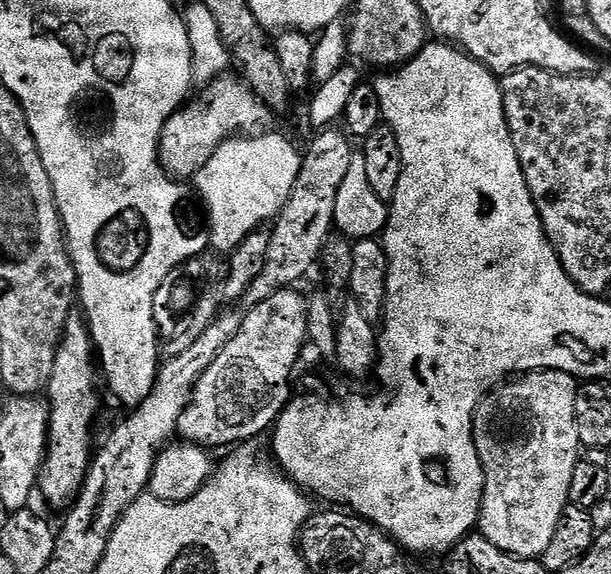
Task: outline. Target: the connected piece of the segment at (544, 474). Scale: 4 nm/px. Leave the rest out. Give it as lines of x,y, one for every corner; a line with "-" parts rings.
540,369
537,373
525,373
505,380
488,392
488,396
483,397
476,408
476,414
472,420
472,434
474,435
474,443
478,447
478,455
484,472
484,494
480,504
478,533
479,536
490,539
490,543
494,543
494,547
498,547
515,557
543,558
546,547
550,544
550,539
558,527
558,519
562,519
562,511
569,504
570,479
574,475
574,467
577,461
581,460
582,457
582,446
578,439
578,427
574,415
574,399
576,398
577,388
577,378
571,377
570,374
553,369

